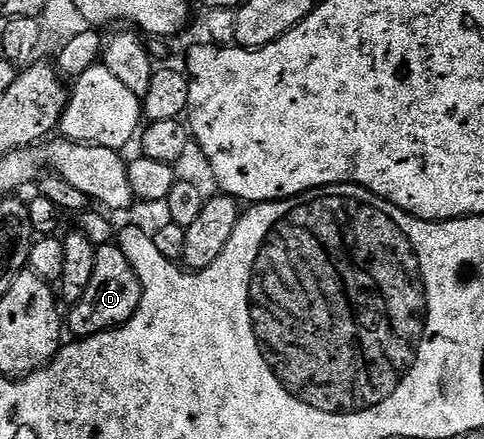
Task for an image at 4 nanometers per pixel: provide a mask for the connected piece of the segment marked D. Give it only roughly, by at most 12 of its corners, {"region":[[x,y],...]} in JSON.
{"region":[[116,244],[96,249],[92,280],[64,322],[75,339],[128,321],[140,280]]}

